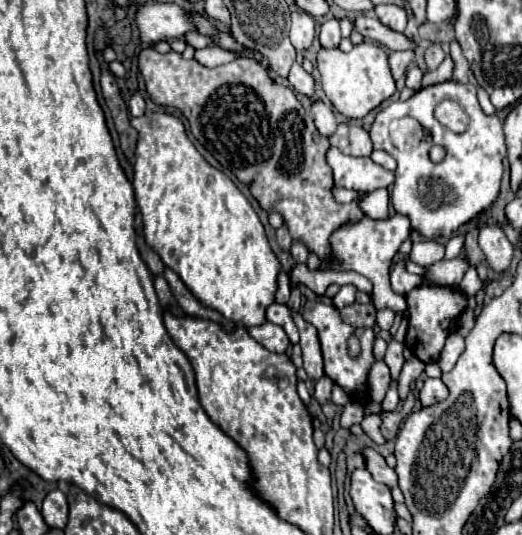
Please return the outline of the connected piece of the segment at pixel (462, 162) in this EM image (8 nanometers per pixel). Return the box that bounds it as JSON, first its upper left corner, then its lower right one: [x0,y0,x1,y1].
[369,80,505,240]

